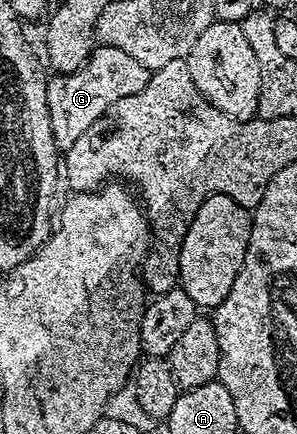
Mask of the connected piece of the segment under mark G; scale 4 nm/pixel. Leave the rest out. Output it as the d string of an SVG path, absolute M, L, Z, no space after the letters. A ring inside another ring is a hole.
M99 44L84 63L84 67L80 67L75 73L67 73L65 76L51 76L46 83L46 99L48 101L48 115L52 125L52 135L54 141L58 144L59 150L70 149L72 143L76 143L76 139L80 139L80 135L84 135L84 131L88 131L88 127L92 127L92 123L96 123L96 119L105 115L108 107L112 107L112 103L120 103L120 99L128 99L128 95L136 95L136 91L144 91L150 75L151 70L146 69L144 63L132 59L132 55L120 51L120 47L108 47Z

